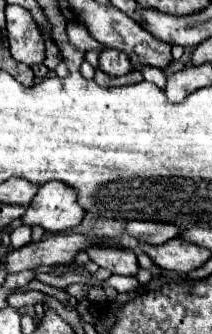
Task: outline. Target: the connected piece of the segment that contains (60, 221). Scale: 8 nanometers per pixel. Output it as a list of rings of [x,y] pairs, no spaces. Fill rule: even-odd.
[[[47,182],[39,186],[35,200],[21,216],[21,224],[41,226],[47,232],[67,232],[83,220],[85,212],[77,204],[73,188],[63,182]]]

